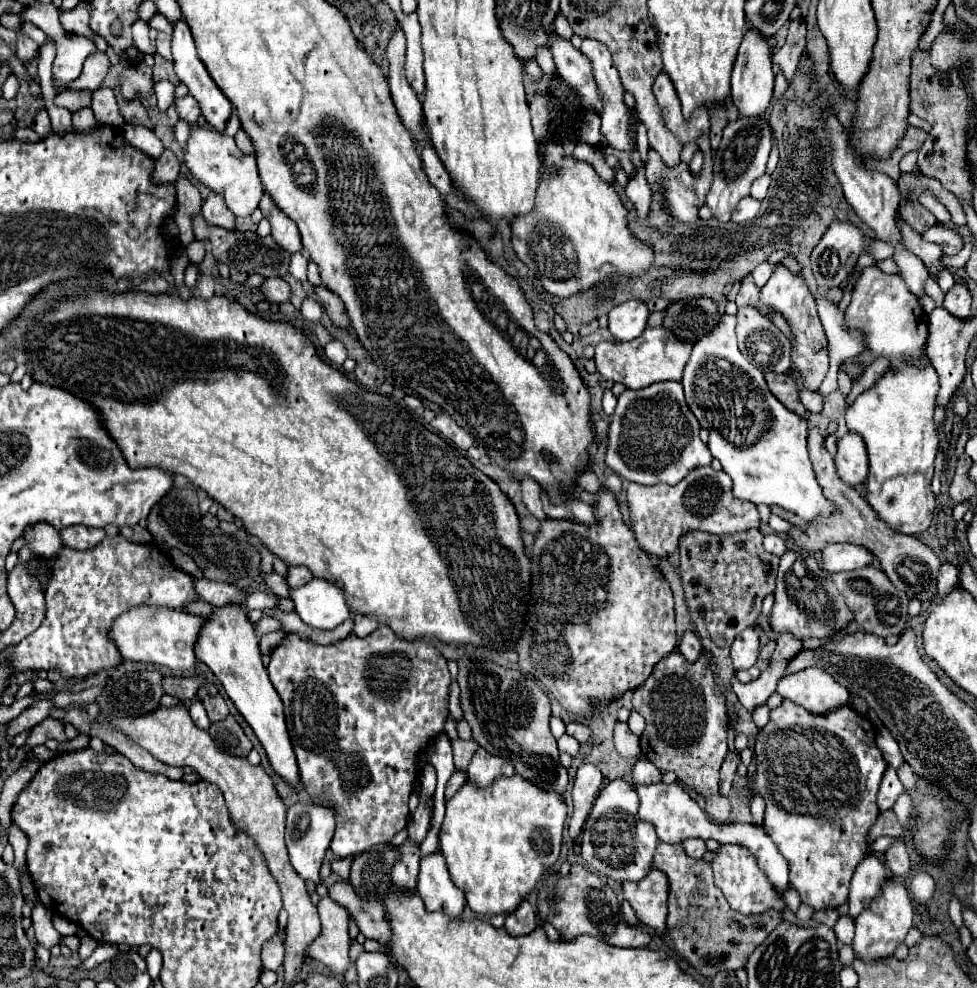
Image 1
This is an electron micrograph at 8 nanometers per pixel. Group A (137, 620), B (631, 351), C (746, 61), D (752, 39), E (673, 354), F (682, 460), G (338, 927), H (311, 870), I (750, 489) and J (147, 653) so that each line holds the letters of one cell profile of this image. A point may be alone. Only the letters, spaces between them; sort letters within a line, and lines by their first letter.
A J
B E
C D
F
G
H
I

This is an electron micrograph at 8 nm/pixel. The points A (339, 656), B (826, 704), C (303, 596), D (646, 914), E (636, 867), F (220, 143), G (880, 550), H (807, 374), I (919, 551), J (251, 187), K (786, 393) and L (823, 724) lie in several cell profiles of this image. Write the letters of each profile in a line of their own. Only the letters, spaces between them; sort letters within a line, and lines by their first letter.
A
B
C
D
E
F J
G I
H
K
L

